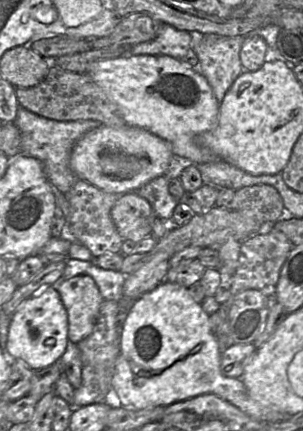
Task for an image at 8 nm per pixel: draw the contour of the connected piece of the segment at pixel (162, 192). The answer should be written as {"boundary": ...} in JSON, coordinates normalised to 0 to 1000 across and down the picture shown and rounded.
{"boundary":[[[528,408],[472,429],[459,439],[426,448],[449,448],[488,464],[512,492],[515,503],[558,508],[587,476],[587,462],[558,445],[558,418],[548,408]]]}

